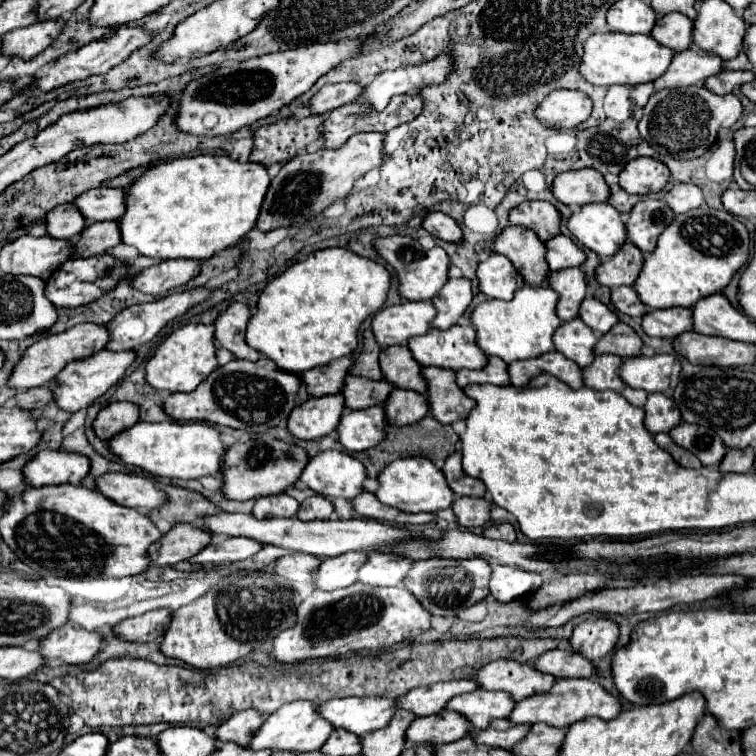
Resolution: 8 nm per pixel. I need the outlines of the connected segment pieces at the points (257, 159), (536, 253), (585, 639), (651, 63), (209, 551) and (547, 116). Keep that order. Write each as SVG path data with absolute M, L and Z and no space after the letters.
M307 116L301 120L279 120L269 126L261 126L253 138L253 150L249 162L271 166L277 162L291 160L297 150L305 148L319 138L319 126L323 116Z
M509 226L495 236L491 250L511 260L517 272L531 284L543 284L549 266L545 262L543 242L535 232L523 226Z
M601 616L595 620L585 620L579 626L575 626L571 646L589 660L597 662L615 648L617 640L619 640L619 624L609 620L607 616Z
M591 34L583 42L583 58L579 64L579 74L597 86L611 84L645 84L659 78L671 64L673 50L657 44L645 34Z
M211 538L211 542L199 554L195 554L189 562L199 564L199 566L207 566L207 564L215 566L221 562L239 562L239 560L245 560L245 558L251 558L253 554L257 554L259 548L261 548L261 544L251 538L225 538L225 540Z
M553 90L535 108L535 116L549 128L575 128L591 114L591 100L583 92Z

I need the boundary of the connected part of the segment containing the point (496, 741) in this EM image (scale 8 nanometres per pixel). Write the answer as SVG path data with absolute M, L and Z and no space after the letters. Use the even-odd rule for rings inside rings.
M503 720L503 722L491 722L487 730L471 730L471 736L479 744L511 750L515 744L519 744L527 736L529 730L531 730L529 724L525 726L525 724L515 724L511 720Z

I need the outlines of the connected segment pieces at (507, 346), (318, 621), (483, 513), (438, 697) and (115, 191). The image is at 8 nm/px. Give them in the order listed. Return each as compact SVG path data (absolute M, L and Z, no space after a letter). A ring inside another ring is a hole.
M523 286L509 302L485 300L471 314L471 324L477 332L477 346L483 350L483 354L499 356L507 364L549 352L553 348L551 336L561 324L555 314L555 304L557 294L547 286Z
M355 582L349 588L323 594L315 590L297 608L297 624L283 630L273 642L273 658L301 662L307 658L343 656L357 650L389 650L429 630L431 614L405 588L373 588Z
M457 498L451 504L451 510L457 518L457 524L463 528L485 526L491 520L489 508L491 508L491 504L483 498Z
M451 680L451 682L437 682L431 686L415 688L409 694L399 698L399 706L411 710L417 716L431 716L441 712L447 702L459 694L467 694L477 690L479 684L475 680Z
M95 188L75 198L73 206L77 206L77 210L83 218L87 218L87 222L117 220L123 216L123 198L125 190L121 188Z

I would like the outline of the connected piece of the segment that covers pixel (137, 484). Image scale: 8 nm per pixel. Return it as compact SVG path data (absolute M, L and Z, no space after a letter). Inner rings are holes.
M123 472L103 474L95 480L95 486L105 498L113 500L115 504L139 510L143 514L165 502L165 494L157 490L155 484L145 476Z

